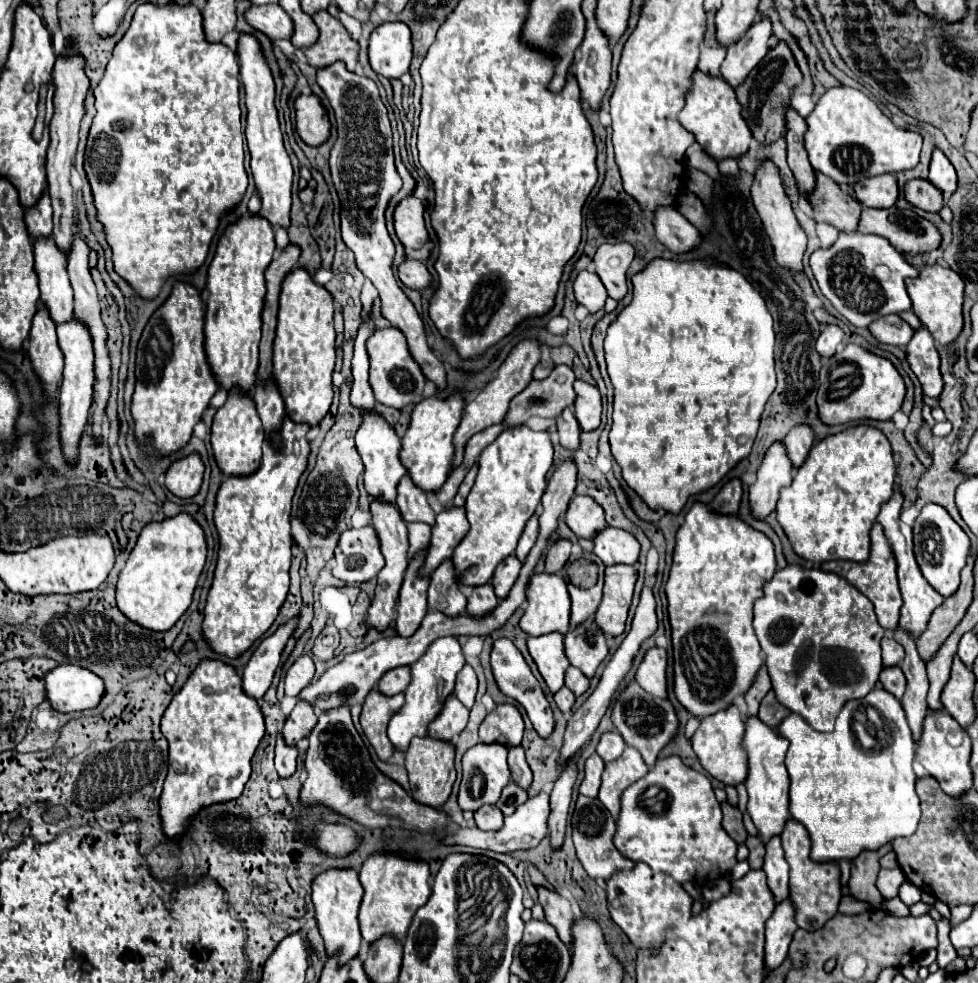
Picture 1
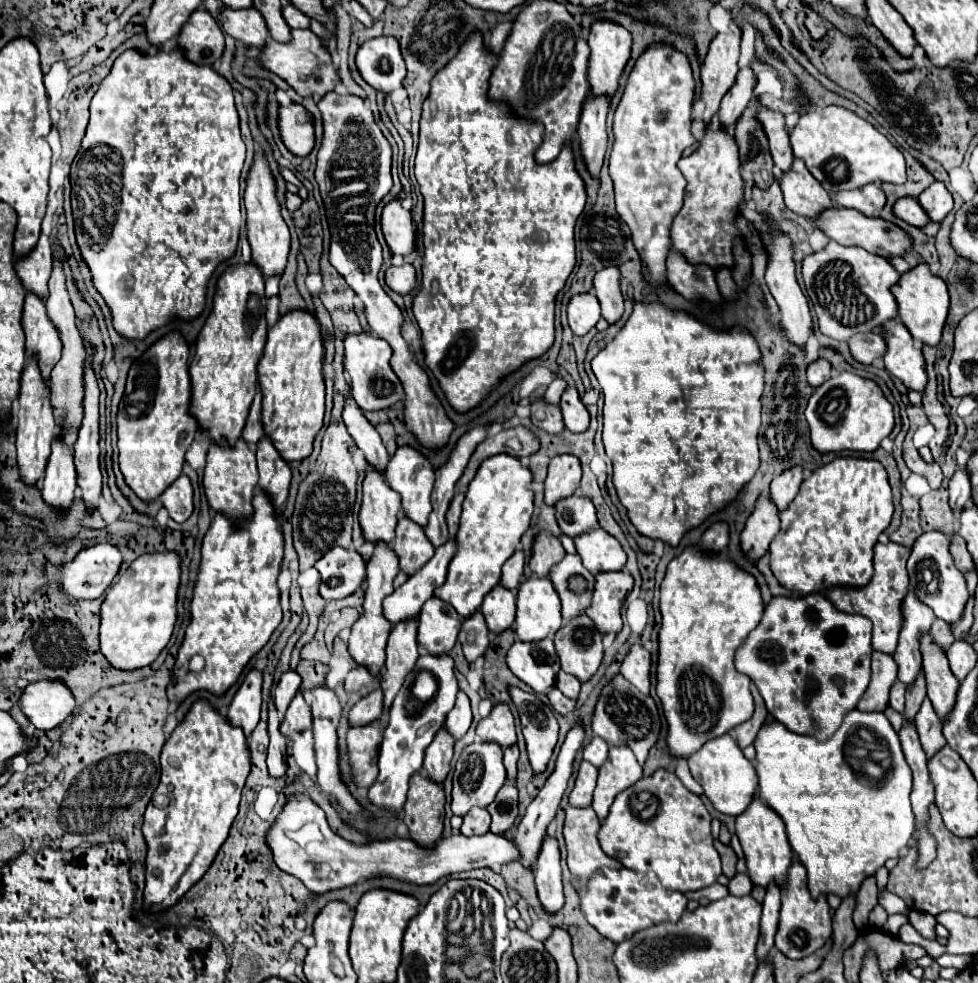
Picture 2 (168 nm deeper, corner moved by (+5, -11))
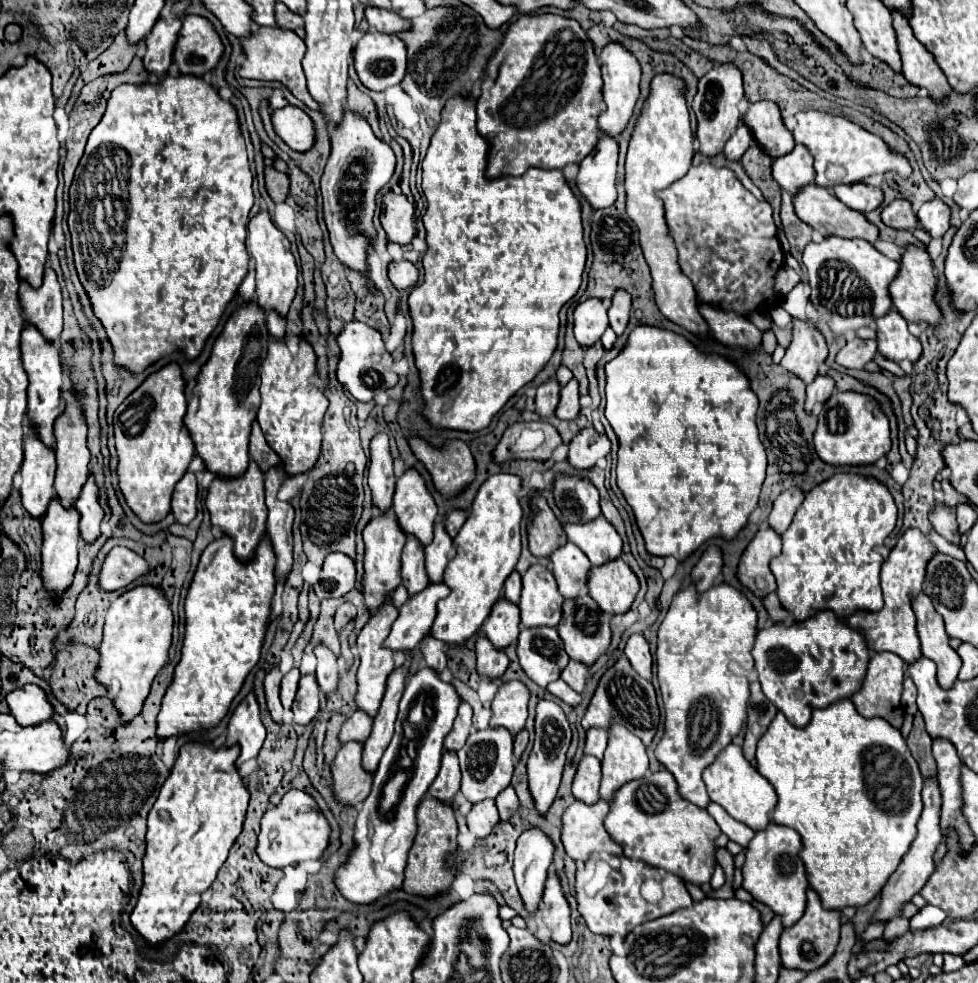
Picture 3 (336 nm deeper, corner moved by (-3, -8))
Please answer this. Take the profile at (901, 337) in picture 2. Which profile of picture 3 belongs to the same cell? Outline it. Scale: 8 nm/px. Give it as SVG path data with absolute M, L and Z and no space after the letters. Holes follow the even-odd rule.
M889 310L883 318L877 320L877 344L879 352L893 362L917 362L921 358L921 342L915 338L909 328L905 318L897 310Z

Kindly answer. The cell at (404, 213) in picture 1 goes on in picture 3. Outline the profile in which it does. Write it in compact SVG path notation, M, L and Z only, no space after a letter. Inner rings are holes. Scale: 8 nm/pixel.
M387 192L383 198L383 214L381 224L395 244L409 244L415 236L415 206L403 196L395 192Z

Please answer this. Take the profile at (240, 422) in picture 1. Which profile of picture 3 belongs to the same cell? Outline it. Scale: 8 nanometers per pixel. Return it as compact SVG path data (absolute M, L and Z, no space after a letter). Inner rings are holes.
M251 460L245 474L241 474L237 478L215 476L215 480L209 486L209 494L207 494L207 508L211 512L211 522L215 526L219 526L221 532L225 532L233 538L235 556L239 560L249 560L253 556L253 550L257 548L261 536L265 534L265 520L267 520L263 472L259 472L259 466L255 464L255 460Z

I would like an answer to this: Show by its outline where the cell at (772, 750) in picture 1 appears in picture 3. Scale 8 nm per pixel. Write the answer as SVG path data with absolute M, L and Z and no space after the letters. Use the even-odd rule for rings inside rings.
M769 822L767 828L755 832L747 846L747 858L743 864L743 888L753 894L755 900L773 908L775 914L783 916L783 926L795 924L805 912L805 890L809 880L805 878L805 866L799 858L801 838L795 830Z

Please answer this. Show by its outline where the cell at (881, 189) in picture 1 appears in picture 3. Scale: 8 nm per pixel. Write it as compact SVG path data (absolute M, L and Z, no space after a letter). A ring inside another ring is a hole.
M863 182L857 184L841 184L835 186L835 196L849 208L859 212L871 212L881 206L883 190L877 186L869 186Z

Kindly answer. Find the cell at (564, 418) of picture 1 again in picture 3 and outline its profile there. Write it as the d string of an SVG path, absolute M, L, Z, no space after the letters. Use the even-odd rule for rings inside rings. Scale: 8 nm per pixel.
M555 378L537 388L537 396L535 396L535 406L537 408L535 408L535 412L541 418L555 416L555 408L559 404L559 392L561 392L561 386Z

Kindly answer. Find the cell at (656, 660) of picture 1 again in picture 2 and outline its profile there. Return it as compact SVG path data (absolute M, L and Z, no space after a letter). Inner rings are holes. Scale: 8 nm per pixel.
M631 645L621 663L621 673L645 695L649 693L649 669L651 669L649 651L641 645Z

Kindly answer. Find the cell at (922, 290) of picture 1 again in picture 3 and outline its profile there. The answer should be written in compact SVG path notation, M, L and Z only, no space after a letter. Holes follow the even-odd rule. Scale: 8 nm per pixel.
M907 246L905 254L901 258L901 270L889 286L889 294L891 294L893 304L899 310L899 314L903 314L907 322L925 322L933 328L939 326L943 312L935 300L935 286L937 286L937 278L933 274L933 262L931 262L927 250L919 248L919 246Z

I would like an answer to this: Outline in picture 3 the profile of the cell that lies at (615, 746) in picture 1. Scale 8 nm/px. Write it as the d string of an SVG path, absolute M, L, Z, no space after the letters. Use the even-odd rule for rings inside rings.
M591 728L591 730L587 730L585 754L591 754L595 758L603 758L605 748L607 748L607 730L603 730L603 728Z

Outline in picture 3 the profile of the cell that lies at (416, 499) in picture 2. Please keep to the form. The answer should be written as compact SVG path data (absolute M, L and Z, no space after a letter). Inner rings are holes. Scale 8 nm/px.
M409 468L403 476L397 478L393 510L403 532L415 534L423 546L433 540L433 520L437 516L437 504L423 476L415 468Z

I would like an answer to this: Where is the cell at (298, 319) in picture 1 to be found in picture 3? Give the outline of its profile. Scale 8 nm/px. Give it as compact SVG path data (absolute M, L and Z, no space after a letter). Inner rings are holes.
M299 334L299 352L289 354L283 338L273 338L267 358L261 364L261 408L257 422L265 434L265 440L279 454L287 474L307 472L321 454L321 424L329 400L323 390L317 388L311 378L317 374L317 356L311 342Z

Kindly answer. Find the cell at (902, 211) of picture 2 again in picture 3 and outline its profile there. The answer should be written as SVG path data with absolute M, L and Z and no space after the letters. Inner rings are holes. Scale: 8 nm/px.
M895 200L895 202L891 202L881 212L881 218L883 218L883 222L887 226L899 228L899 230L915 230L915 228L921 226L909 200Z

